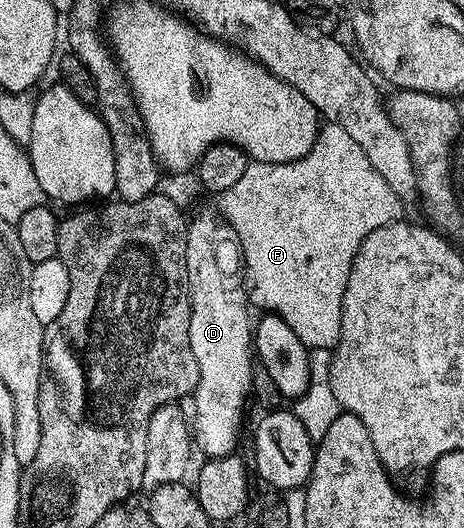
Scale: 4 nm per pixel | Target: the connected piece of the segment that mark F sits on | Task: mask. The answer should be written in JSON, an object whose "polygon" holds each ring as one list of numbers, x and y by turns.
{"polygon":[[333,122,321,125,314,148,310,148,310,152,304,158,299,158,296,162,249,161,248,165,252,170,246,168,246,173,235,182,234,188,230,188,222,196,223,217,228,219,235,241,240,241,240,250,244,253,244,266,248,269,248,286,254,293,264,294,264,302,268,308,278,312,280,318,286,320,290,328,294,328,294,336,298,336,298,340,302,340,304,346,315,350,333,351,340,343,342,300,346,296,346,284,350,280,350,268,354,264,356,254,363,248,364,241,372,232,392,222,401,221,403,214,400,213,403,212,405,203,394,192,394,188,390,188,390,184,386,184,382,176,378,176,374,164,366,160,366,152,362,152,362,147,347,134,346,128,338,128,338,124]]}

